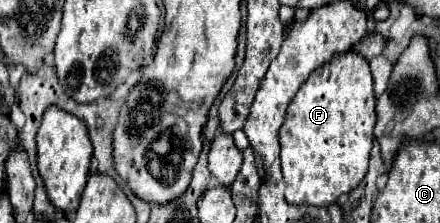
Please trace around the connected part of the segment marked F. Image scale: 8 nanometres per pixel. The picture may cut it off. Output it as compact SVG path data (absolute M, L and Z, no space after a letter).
M348 50L316 68L292 98L280 128L280 162L286 200L292 204L328 206L364 178L376 122L374 80L368 60Z

